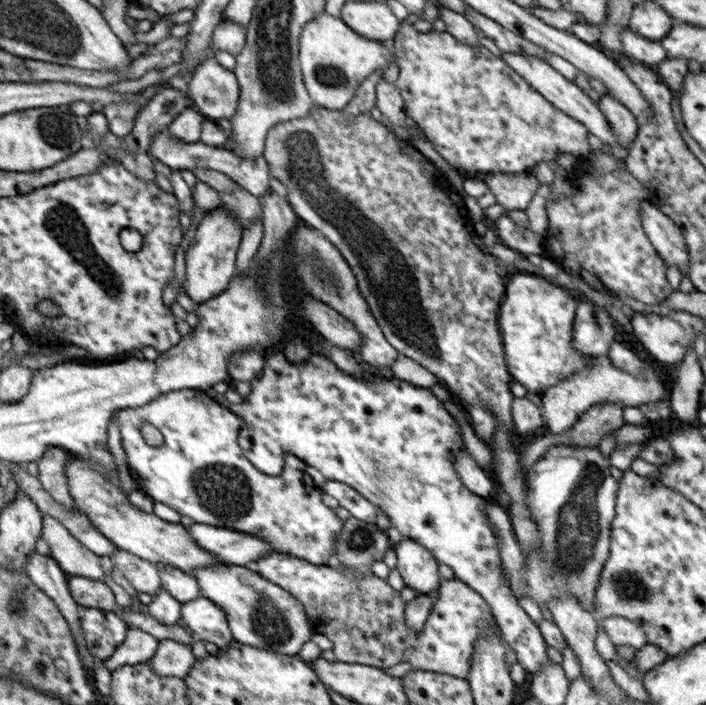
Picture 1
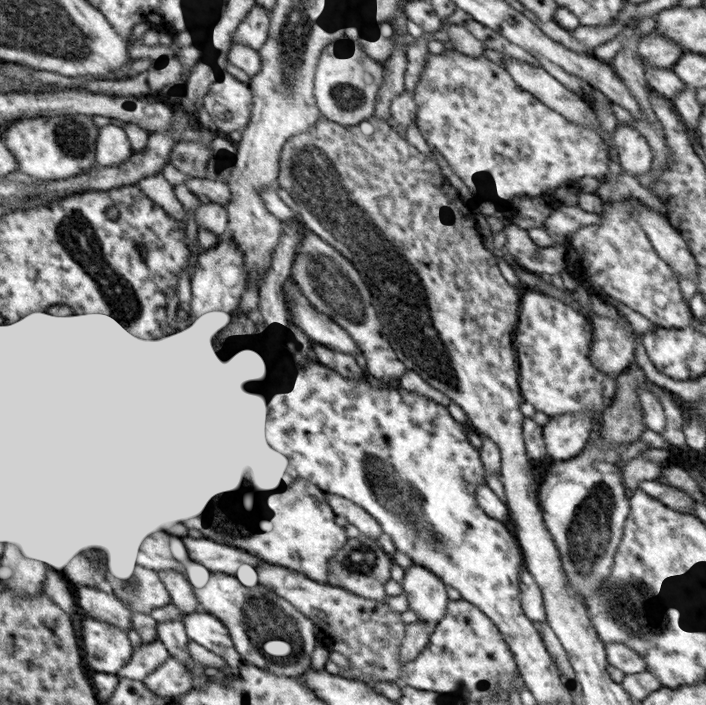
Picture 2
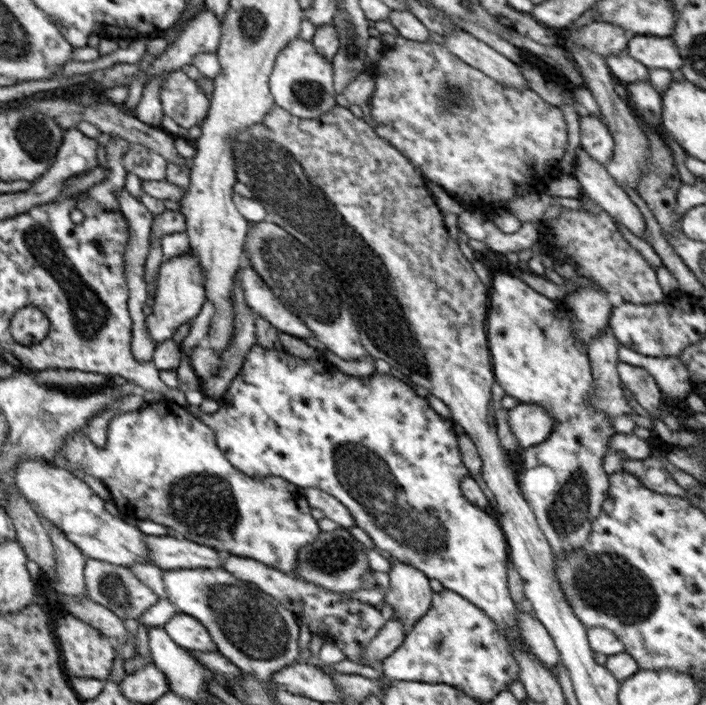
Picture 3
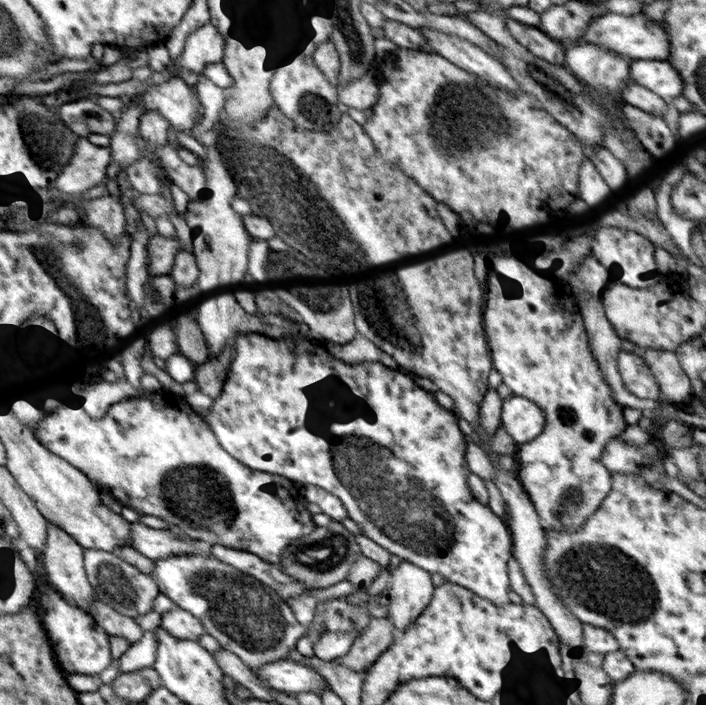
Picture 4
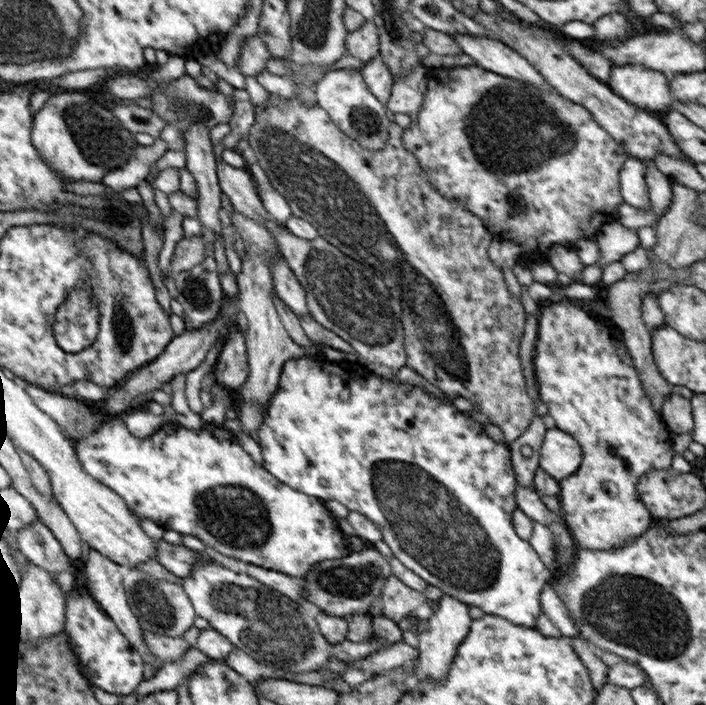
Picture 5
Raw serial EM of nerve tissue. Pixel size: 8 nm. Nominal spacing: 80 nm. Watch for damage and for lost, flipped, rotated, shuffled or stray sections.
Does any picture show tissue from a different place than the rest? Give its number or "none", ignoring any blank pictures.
none

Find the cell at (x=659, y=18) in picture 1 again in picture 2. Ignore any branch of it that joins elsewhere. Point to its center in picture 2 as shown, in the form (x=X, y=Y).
(x=655, y=49)

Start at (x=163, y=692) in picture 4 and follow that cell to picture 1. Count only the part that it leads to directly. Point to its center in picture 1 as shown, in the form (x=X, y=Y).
(x=243, y=684)

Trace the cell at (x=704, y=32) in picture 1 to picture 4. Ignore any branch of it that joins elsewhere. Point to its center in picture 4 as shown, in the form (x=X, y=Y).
(x=660, y=77)

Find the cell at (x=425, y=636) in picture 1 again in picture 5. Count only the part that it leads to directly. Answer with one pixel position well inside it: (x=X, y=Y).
(x=523, y=680)

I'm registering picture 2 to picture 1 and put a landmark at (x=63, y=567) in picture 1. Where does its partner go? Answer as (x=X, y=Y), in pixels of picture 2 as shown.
(x=69, y=579)

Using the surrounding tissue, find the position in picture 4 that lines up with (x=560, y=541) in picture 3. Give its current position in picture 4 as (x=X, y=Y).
(x=558, y=535)

